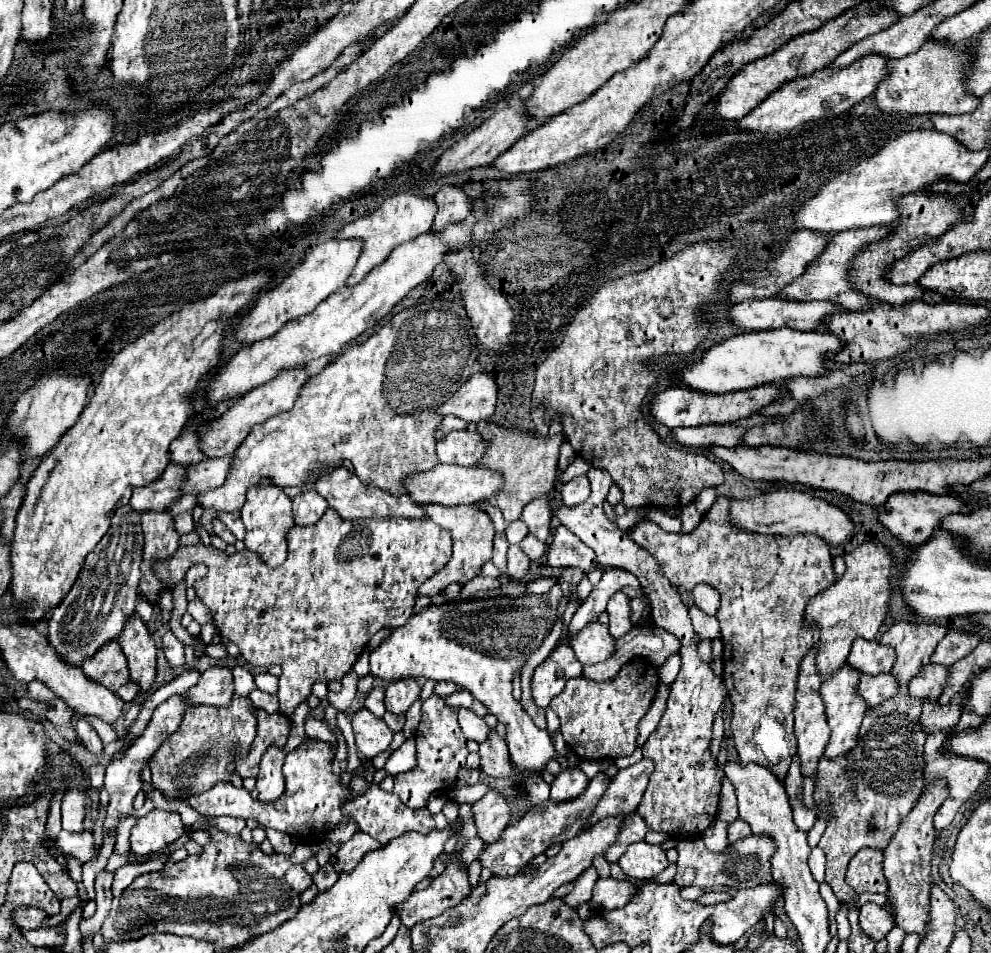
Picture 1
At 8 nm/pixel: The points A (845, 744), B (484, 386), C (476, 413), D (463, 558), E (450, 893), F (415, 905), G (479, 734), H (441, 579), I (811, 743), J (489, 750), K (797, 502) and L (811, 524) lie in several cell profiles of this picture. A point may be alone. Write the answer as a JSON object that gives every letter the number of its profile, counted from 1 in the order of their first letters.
{"A":1,"B":2,"C":2,"D":3,"E":4,"F":4,"G":5,"H":3,"I":6,"J":7,"K":8,"L":8}

